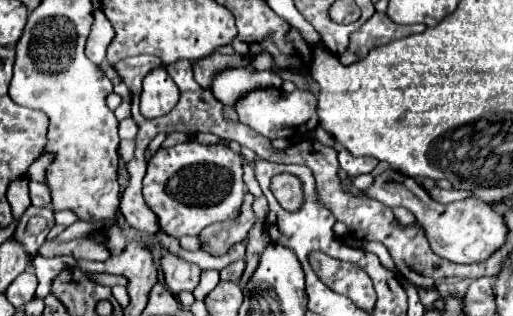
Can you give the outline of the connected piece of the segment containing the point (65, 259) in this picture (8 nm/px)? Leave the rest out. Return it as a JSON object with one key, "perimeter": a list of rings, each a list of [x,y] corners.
{"perimeter":[[[37,256],[33,260],[32,269],[38,279],[36,298],[46,298],[48,296],[48,288],[52,286],[52,280],[54,280],[56,272],[60,272],[60,268],[66,268],[66,266],[74,266],[74,268],[80,269],[72,256],[56,256],[56,258]]]}

